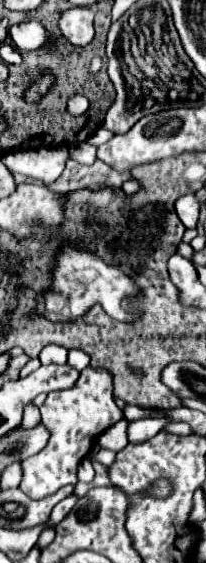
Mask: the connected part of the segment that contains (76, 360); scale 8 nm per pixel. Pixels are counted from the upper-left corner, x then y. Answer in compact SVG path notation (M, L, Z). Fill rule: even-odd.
M71 349L68 351L68 361L67 363L76 368L79 372L84 368L89 366L90 358L89 356L81 350Z

